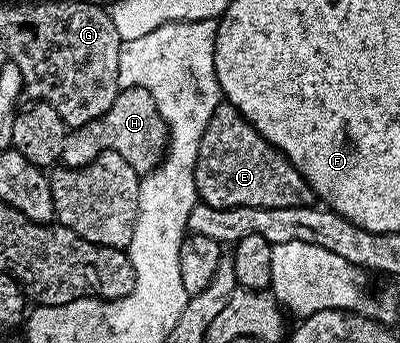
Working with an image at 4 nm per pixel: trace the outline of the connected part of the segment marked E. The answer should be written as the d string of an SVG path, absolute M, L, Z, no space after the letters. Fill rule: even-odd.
M225 100L217 104L213 112L213 120L209 120L209 128L205 128L205 136L201 136L201 148L197 148L197 164L195 165L195 183L199 193L199 202L209 204L213 208L301 208L302 206L314 206L317 199L311 191L311 185L297 172L297 168L281 151L273 144L269 144Z

